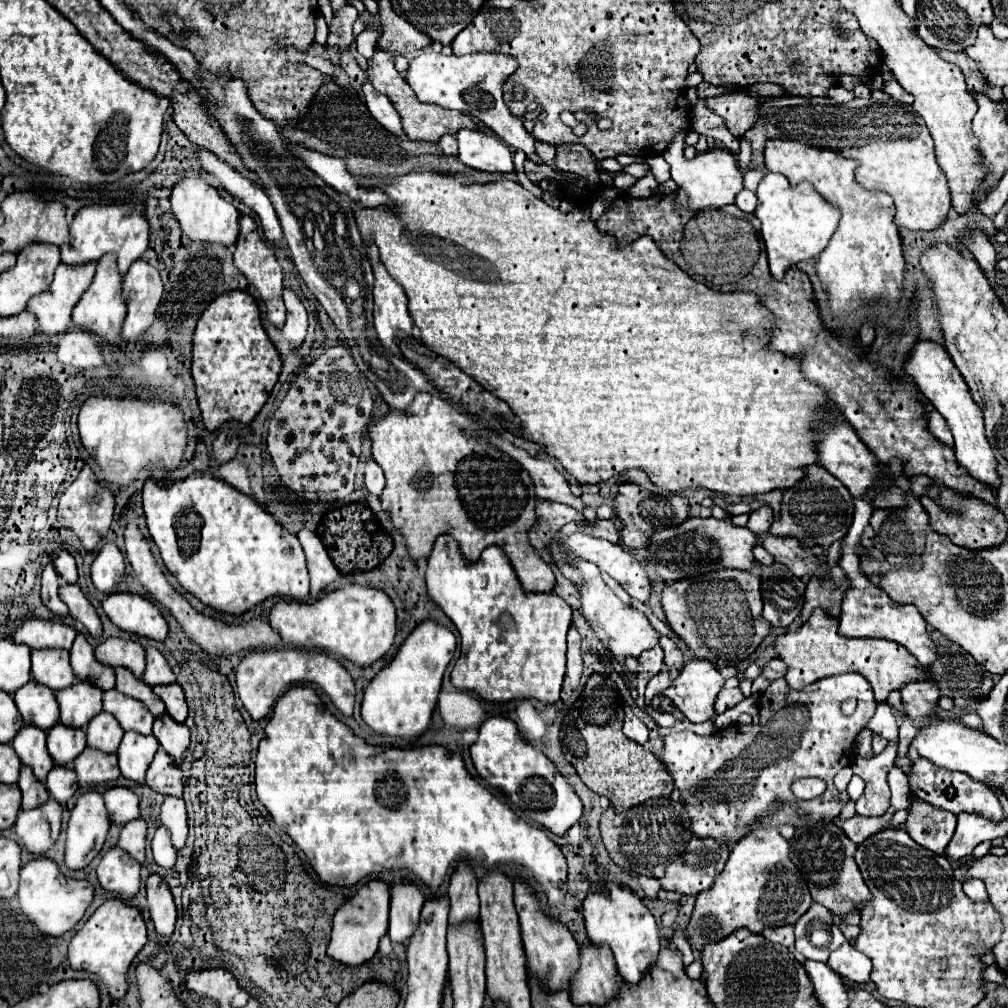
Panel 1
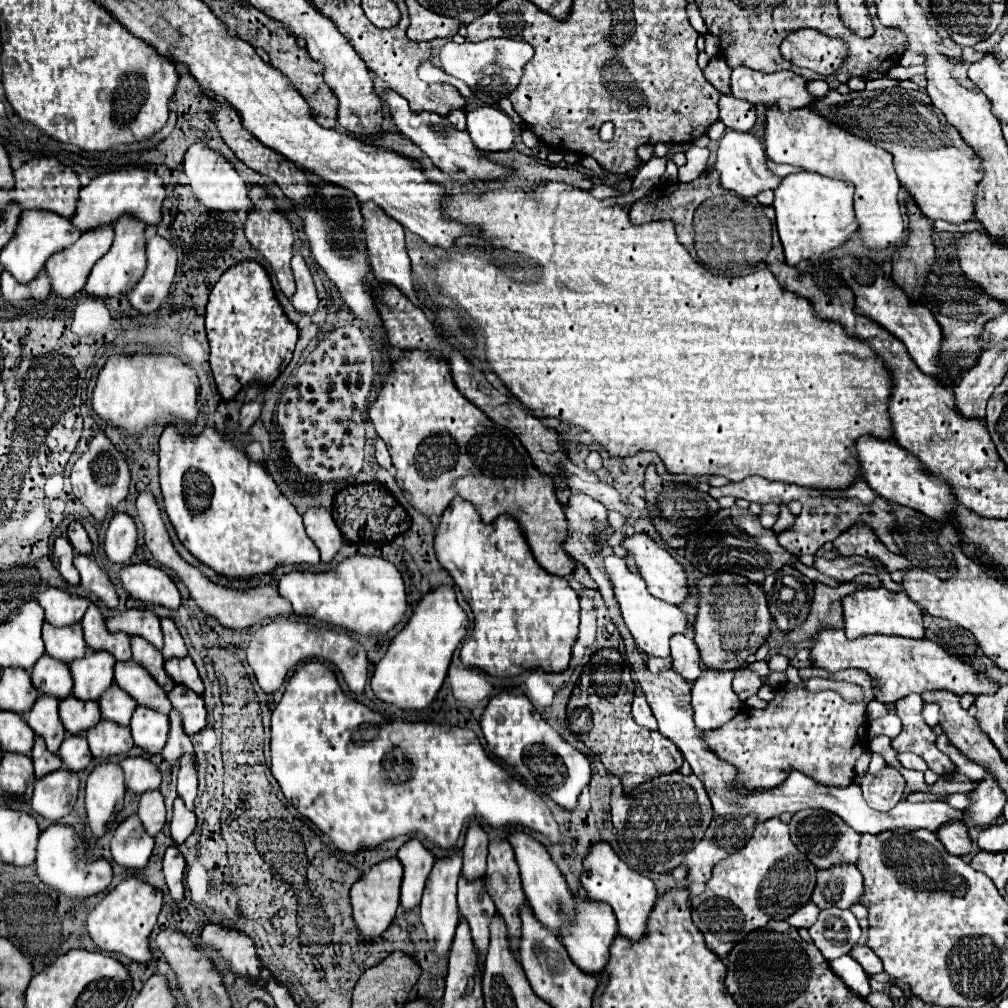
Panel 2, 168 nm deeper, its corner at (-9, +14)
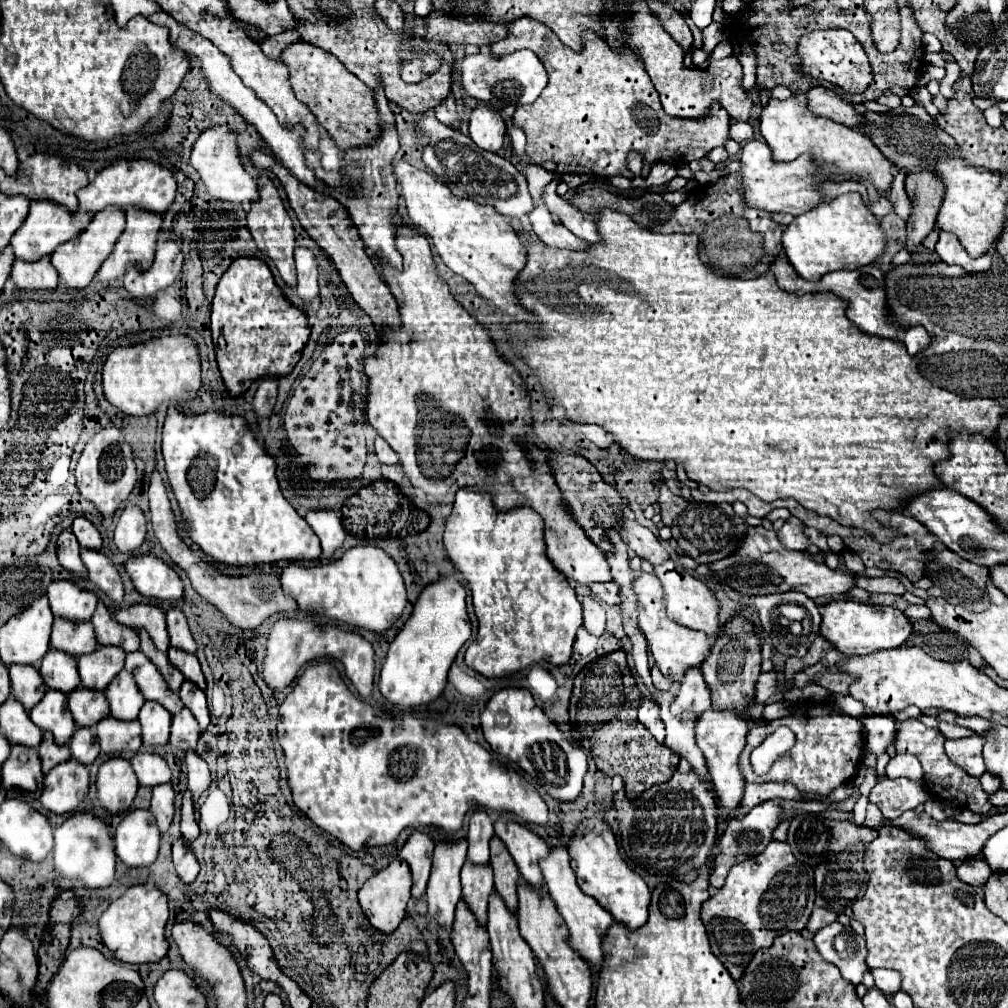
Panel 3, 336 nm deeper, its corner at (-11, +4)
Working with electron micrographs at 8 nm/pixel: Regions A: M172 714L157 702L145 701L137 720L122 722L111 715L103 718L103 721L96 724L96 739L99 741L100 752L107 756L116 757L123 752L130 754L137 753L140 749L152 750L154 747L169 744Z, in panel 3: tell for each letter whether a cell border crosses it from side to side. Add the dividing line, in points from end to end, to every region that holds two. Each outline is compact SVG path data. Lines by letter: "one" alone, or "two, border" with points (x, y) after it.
A: two, border (137, 719), (141, 730), (141, 745), (143, 747)

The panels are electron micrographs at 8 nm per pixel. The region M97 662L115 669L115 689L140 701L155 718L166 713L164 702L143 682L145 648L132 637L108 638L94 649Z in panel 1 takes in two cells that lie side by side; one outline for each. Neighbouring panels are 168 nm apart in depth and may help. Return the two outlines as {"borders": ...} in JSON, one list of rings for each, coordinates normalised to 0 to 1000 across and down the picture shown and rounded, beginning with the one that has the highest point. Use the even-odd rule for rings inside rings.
{"borders":[[[[131,632],[107,633],[93,644],[96,657],[112,664],[125,663],[137,674],[142,674],[145,662],[144,643]]],[[[125,663],[114,664],[114,684],[139,695],[154,712],[159,712],[165,707],[163,696],[160,696],[159,691],[153,688],[151,682],[142,677],[142,674],[135,673],[131,666]]]]}

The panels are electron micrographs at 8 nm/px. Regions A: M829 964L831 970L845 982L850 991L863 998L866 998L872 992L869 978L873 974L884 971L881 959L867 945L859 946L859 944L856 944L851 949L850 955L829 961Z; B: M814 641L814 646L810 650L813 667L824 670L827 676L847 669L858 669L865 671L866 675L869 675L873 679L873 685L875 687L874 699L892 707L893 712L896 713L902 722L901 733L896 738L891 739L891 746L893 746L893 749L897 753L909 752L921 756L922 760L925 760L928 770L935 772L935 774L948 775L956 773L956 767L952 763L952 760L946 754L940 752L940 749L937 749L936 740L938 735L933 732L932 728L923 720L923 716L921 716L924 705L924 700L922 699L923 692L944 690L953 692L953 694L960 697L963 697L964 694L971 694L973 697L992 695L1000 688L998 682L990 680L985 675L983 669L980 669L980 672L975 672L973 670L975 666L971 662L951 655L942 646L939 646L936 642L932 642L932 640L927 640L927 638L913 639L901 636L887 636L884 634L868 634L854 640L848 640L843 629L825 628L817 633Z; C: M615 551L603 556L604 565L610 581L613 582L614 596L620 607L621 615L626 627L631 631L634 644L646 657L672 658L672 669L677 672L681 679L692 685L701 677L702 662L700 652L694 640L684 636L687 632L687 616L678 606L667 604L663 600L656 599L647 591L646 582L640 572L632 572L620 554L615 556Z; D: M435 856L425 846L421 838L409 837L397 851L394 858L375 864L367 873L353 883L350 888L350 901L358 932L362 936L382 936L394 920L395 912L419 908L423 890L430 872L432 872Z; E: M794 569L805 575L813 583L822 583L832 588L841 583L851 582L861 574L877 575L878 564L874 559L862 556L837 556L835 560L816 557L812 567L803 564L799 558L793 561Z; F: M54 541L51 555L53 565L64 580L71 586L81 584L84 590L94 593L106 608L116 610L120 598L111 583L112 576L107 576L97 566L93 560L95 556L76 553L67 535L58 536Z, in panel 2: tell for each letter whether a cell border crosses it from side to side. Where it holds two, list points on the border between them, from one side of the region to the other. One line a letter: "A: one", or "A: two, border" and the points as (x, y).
A: two, border (849, 955), (860, 966), (870, 976)
B: two, border (921, 695), (914, 692), (906, 695), (899, 699), (892, 707)
C: two, border (683, 634), (677, 633), (669, 640), (670, 656)
D: two, border (395, 857), (403, 869), (399, 889), (399, 904), (401, 907)
E: two, border (813, 567), (827, 575), (841, 582)
F: two, border (75, 552), (73, 554), (73, 565), (79, 573), (80, 583)

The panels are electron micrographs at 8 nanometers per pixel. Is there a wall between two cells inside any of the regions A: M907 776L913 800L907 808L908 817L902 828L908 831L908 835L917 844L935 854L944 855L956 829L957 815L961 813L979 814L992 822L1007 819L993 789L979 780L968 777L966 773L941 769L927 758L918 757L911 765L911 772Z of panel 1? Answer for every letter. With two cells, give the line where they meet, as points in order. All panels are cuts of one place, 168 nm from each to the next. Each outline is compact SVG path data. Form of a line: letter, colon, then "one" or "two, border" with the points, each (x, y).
A: two, border (913, 797), (923, 799), (956, 815)

